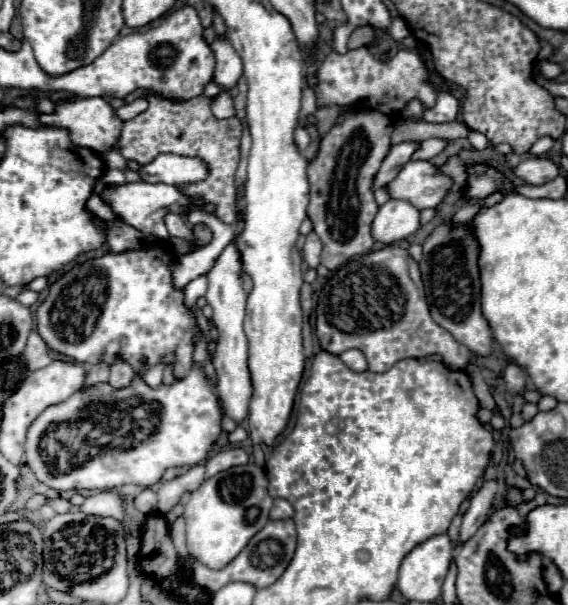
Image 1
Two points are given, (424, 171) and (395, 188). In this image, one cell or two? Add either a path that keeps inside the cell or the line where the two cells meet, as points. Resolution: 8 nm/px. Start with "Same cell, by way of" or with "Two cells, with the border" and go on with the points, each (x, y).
Same cell, by way of (407, 178)

